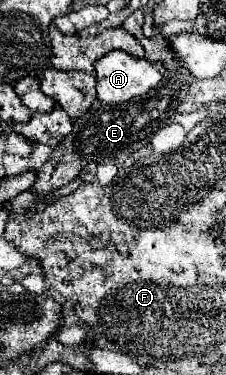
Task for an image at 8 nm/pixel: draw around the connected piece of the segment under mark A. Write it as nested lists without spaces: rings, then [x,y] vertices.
[[[113,50],[95,62],[97,98],[105,104],[119,104],[135,96],[143,96],[161,82],[163,72],[165,72],[163,62],[149,62],[145,58],[133,58],[125,50]]]

